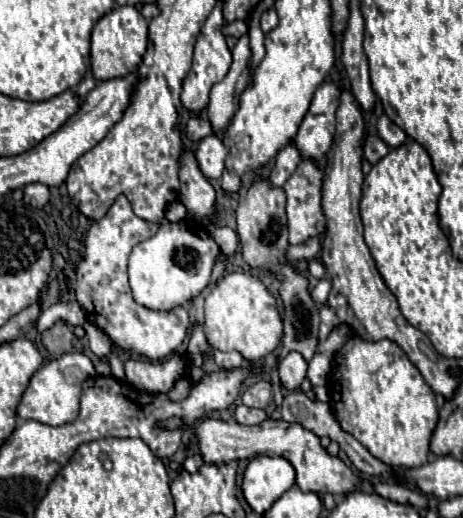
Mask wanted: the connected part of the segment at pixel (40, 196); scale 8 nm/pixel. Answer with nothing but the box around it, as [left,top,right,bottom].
[24,184,50,208]

